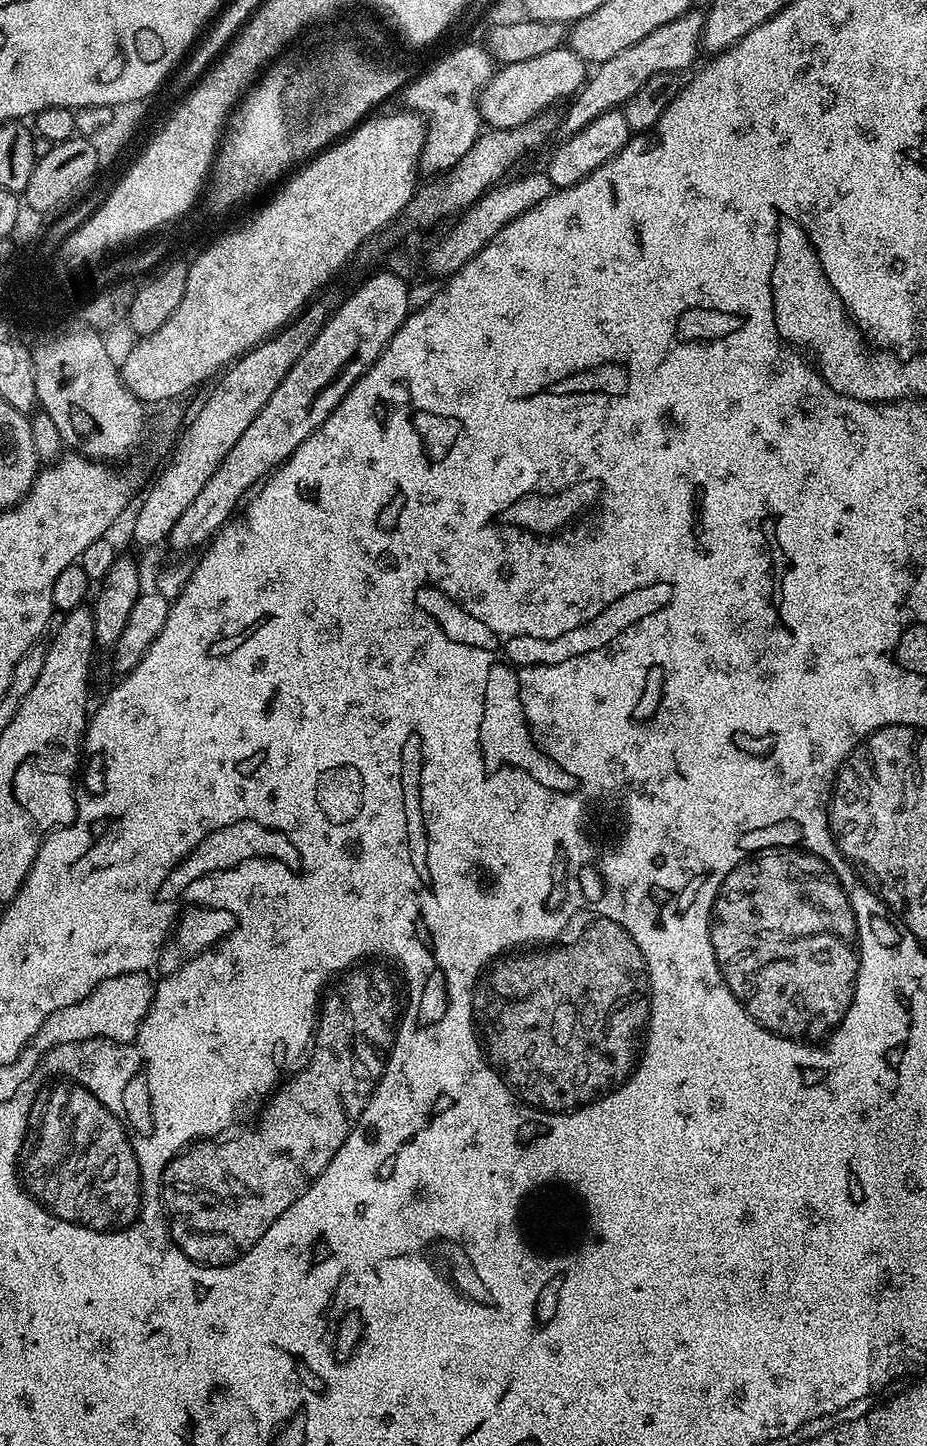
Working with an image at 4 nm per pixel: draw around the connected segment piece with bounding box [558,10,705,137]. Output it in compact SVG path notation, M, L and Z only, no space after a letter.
M689 10L682 14L682 18L666 22L666 26L658 26L658 30L646 34L642 42L634 42L634 46L626 46L626 50L614 54L614 58L595 65L594 71L585 79L583 88L571 97L570 103L563 109L565 112L564 116L562 112L562 119L558 124L559 131L564 131L563 135L570 137L582 130L582 126L594 122L598 114L620 108L630 98L634 98L634 94L638 94L638 90L642 90L642 86L646 86L646 82L650 82L654 74L683 73L683 68L690 67L695 62L696 55L702 52L704 17L703 11Z

